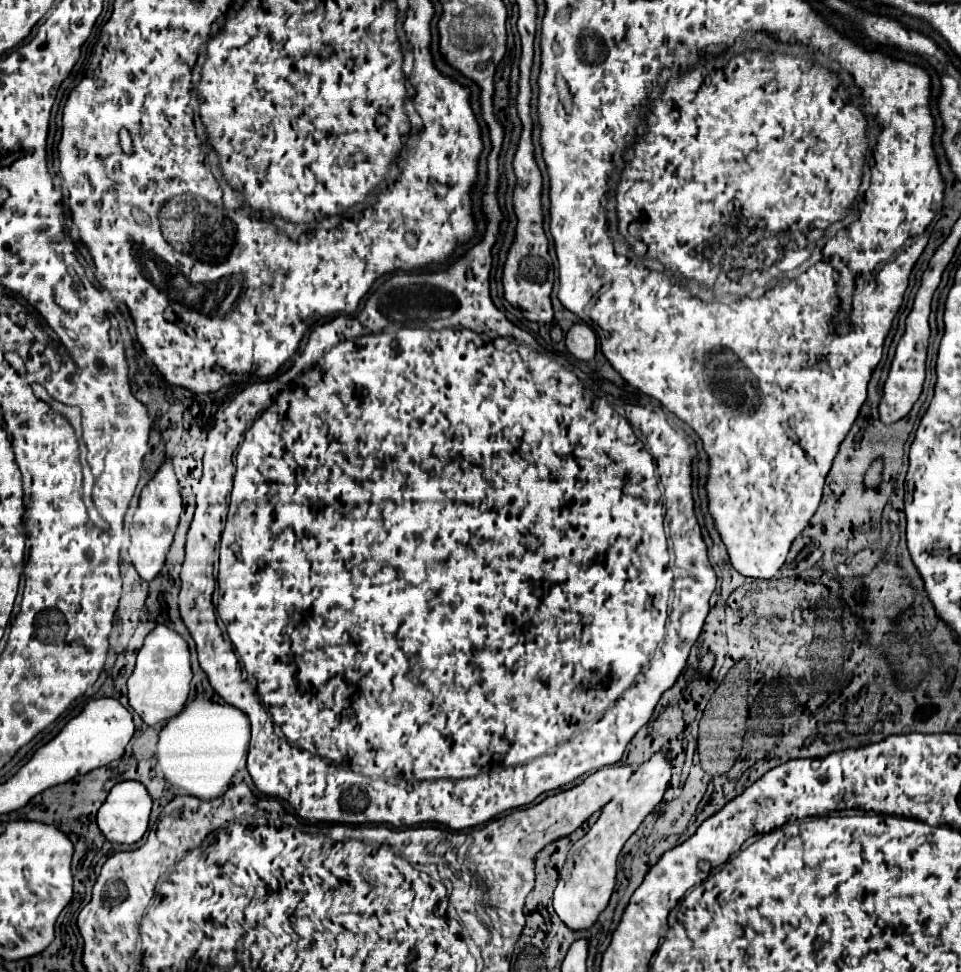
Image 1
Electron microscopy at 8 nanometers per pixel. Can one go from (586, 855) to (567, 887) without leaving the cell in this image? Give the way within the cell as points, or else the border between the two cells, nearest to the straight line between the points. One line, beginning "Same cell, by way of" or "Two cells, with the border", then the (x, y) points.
Same cell, by way of (581, 873)

